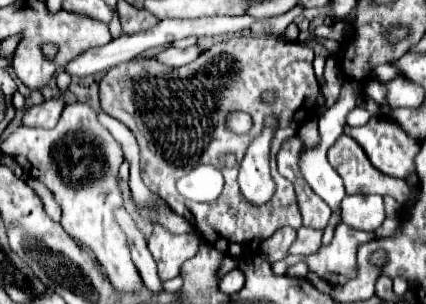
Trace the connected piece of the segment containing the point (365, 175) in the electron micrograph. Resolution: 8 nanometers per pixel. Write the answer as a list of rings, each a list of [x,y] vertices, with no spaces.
[[[342,134],[328,150],[328,160],[332,164],[332,168],[340,174],[340,178],[344,180],[344,188],[346,194],[380,194],[380,196],[392,196],[398,204],[407,202],[410,195],[410,187],[406,180],[398,178],[390,178],[386,174],[382,174],[380,170],[376,170],[368,156],[364,154],[364,150],[360,148],[360,144],[356,144],[356,140],[352,140],[350,136]]]

